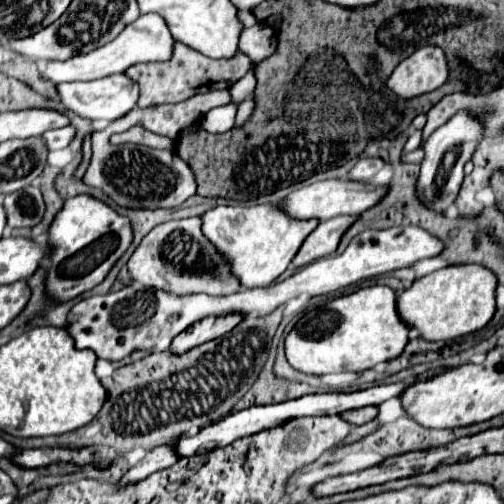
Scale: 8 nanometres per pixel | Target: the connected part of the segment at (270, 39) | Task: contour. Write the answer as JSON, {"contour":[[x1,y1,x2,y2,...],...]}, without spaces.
{"contour":[[261,23,243,29,239,35,239,49,251,57,251,65,269,57,275,51,275,31]]}

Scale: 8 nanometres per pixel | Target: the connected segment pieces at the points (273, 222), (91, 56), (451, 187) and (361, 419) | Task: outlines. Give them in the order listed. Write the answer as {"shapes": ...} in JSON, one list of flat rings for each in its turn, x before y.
{"shapes":[[[246,201,219,205,201,215,203,235,215,247,215,251,231,265,231,275,237,277,243,287,271,285,287,269,297,249,301,247,305,237,317,227,317,223,317,219,287,219,285,215,281,215,281,211,277,211,277,205,246,206]],[[147,13,135,19,131,25,127,25,113,41,105,43,103,47,97,47,95,51,81,53,77,57,71,57,67,61,49,61,45,69,41,71,41,79,51,83,63,83,63,81,93,81,107,75,123,73,127,67,135,63,147,63,147,61,165,61,169,59,173,51,173,37,167,29,167,23,157,13]],[[457,113,425,141,423,145,425,159,421,161,421,173,415,185,415,195,433,213,445,215,449,207,455,203,459,187,463,183,463,165,471,159,481,139,483,139,483,125,475,117,471,117,471,113]],[[369,405,369,407,359,407,359,409,353,409,353,411,343,411,341,417,347,421,347,423,353,423,353,425,365,425,369,421,373,421,379,413,379,407,377,405]]]}

